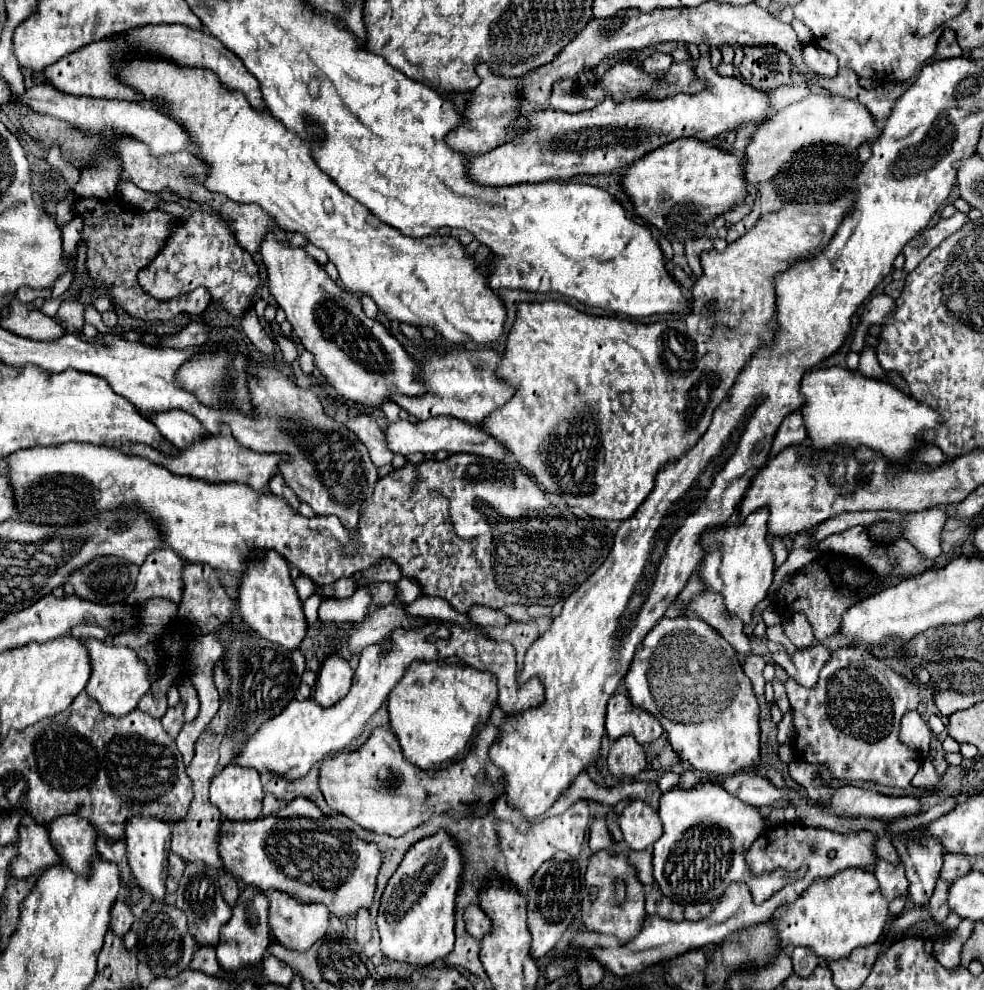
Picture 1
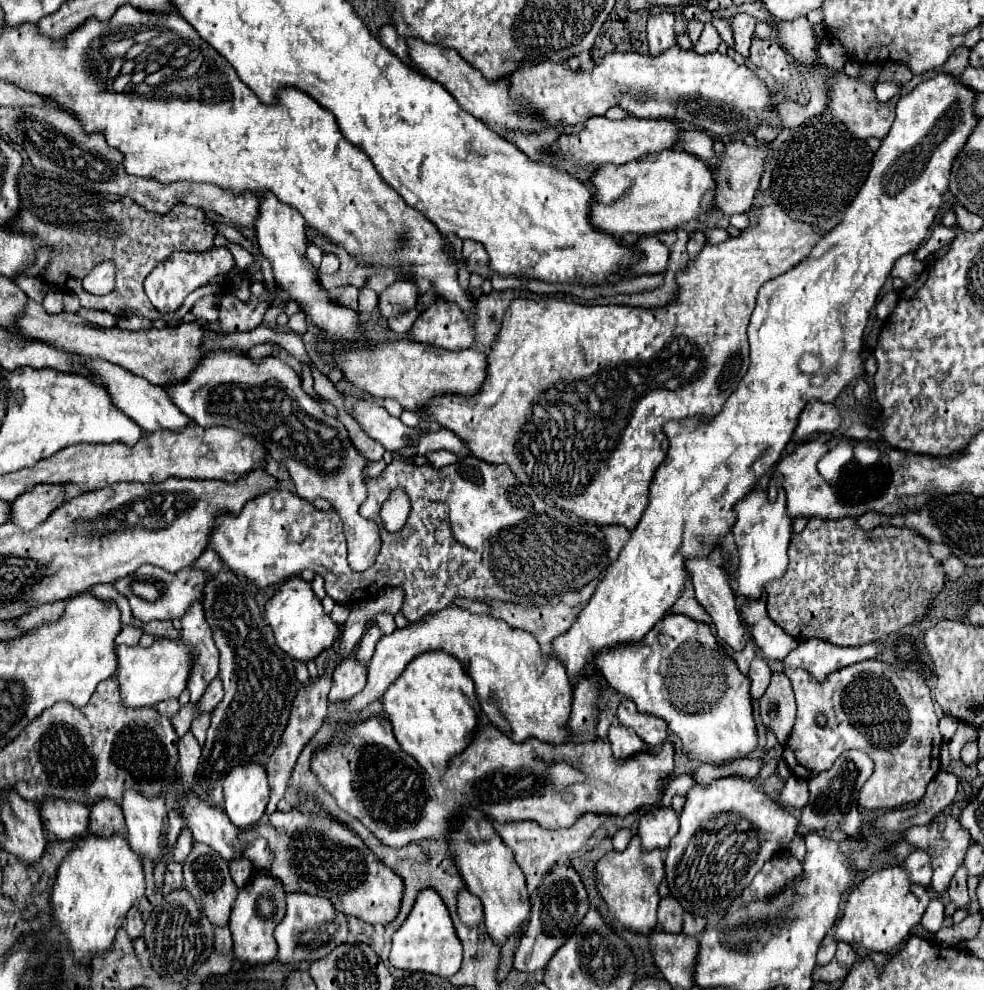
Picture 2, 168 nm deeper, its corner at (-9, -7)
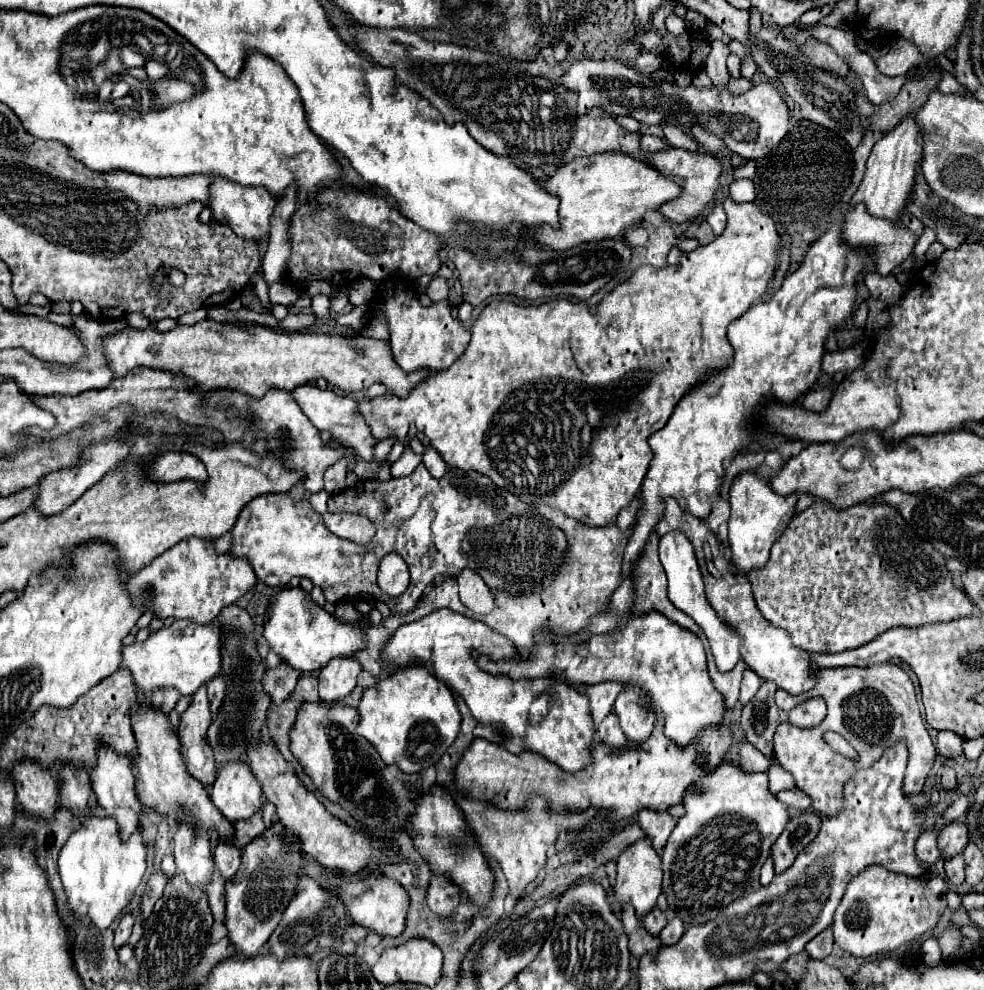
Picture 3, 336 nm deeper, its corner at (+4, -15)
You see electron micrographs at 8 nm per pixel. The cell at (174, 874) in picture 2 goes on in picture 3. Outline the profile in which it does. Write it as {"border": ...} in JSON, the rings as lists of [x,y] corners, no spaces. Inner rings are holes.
{"border":[[[155,872],[151,878],[149,878],[149,884],[147,884],[147,890],[143,894],[143,902],[141,902],[141,910],[143,910],[143,916],[147,918],[155,906],[155,902],[163,896],[163,890],[165,886],[169,884],[169,876],[165,876],[163,872]]]}

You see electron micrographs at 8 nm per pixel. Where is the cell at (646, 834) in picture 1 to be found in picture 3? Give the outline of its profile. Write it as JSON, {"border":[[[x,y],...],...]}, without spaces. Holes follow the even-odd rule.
{"border":[[[639,812],[637,820],[643,832],[651,838],[653,848],[661,852],[671,830],[675,828],[675,820],[667,812]]]}

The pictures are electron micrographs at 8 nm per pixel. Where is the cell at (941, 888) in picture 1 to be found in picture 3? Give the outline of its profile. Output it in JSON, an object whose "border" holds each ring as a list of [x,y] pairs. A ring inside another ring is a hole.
{"border":[[[955,856],[949,862],[945,862],[945,876],[951,888],[957,888],[959,884],[963,884],[965,880],[965,872],[963,872],[963,856]]]}

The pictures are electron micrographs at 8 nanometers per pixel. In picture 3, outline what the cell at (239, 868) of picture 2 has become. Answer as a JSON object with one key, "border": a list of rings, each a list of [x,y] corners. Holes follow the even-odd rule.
{"border":[[[219,844],[215,848],[215,864],[217,864],[219,874],[225,880],[231,880],[231,876],[239,868],[239,862],[241,862],[241,850],[239,848],[229,846],[229,844]]]}

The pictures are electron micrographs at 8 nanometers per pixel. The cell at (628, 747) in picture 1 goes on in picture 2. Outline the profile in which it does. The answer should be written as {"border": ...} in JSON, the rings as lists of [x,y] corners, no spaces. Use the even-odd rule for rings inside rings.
{"border":[[[612,724],[608,732],[608,740],[612,744],[612,752],[618,760],[626,760],[646,748],[646,744],[636,736],[636,732],[630,732],[628,728],[620,728],[620,724]]]}

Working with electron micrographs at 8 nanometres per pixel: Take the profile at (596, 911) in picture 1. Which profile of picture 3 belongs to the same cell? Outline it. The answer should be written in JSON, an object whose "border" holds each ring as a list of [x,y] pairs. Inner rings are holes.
{"border":[[[649,838],[637,840],[635,844],[627,846],[617,858],[617,880],[613,884],[613,894],[615,896],[621,894],[619,906],[631,904],[635,908],[637,918],[641,918],[655,906],[659,892],[661,892],[661,856],[653,850]]]}

